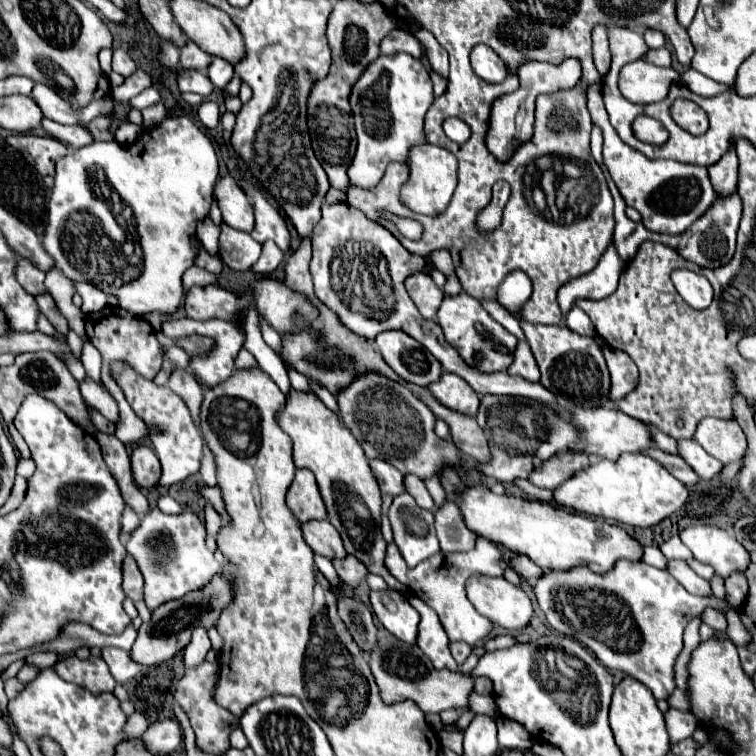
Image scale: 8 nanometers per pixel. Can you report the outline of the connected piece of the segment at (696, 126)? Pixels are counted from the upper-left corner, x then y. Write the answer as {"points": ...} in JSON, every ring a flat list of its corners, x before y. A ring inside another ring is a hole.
{"points":[[676,99,671,105,673,121,687,133,702,135,709,128,707,114,695,103,686,99]]}

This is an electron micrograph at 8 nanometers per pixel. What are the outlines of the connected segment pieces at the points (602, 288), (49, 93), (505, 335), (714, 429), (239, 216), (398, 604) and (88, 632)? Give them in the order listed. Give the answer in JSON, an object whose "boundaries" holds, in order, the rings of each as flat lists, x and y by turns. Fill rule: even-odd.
{"boundaries":[[[613,245,605,251,599,265,593,269,593,273,587,273,583,277,577,277,569,281,565,287,559,289,559,305,563,309,563,315,573,307,575,299,587,297,587,299,603,299,611,295,617,289,619,275,625,267,625,261,621,261,613,249]],[[35,83,31,97,41,107,41,111,47,119,53,119,53,121,63,123,63,125,89,123,93,117,97,117,101,113,109,113,113,109,113,101,109,97,105,101,103,99,93,101,91,105,87,105,87,109,81,109,79,113,75,113,71,109,71,105,57,95,57,91,53,91,53,89,49,89,47,85,41,85,41,83]],[[467,293,445,295,437,311,437,323,441,325,449,345,457,349,457,353,469,367,475,367,481,373,495,373,495,371,507,371,509,365,513,363,517,339,503,325,493,321,493,317,489,317,489,313,481,309,481,303,471,295]],[[703,419,695,431,695,439,723,463,739,461,747,447,745,435,735,419]],[[229,175,219,177,215,185,215,195,217,195,217,203,221,207,221,213,227,225,245,233,253,231,253,219,255,219,253,205,249,203,241,187]],[[371,591,369,599,375,617,387,631,391,631,397,639,405,643,415,643,419,613,409,605,409,601,399,591]],[[69,623,61,637,53,643,49,643,49,647,55,647,51,651,59,653,59,657,63,655,73,655,79,647,119,647,119,649,125,649,129,651,135,643,135,637,137,637,137,631,133,627,133,623,127,625,127,629,121,633,121,635,103,635,99,631,93,631,89,625,83,625,83,623]]]}

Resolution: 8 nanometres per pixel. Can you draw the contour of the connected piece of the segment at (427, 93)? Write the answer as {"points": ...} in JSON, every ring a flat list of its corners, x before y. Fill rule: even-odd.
{"points":[[379,55,353,85,349,103,357,131,357,153,347,169,349,185,373,189,391,161,407,161,411,143,423,143,423,119,433,103,431,79,423,63,411,55]]}

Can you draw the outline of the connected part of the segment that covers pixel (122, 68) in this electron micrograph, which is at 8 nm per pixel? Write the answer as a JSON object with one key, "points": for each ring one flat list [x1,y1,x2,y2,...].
{"points":[[115,49,113,51,113,71,127,77,137,69,137,65,133,63,133,59,123,51,123,49]]}

